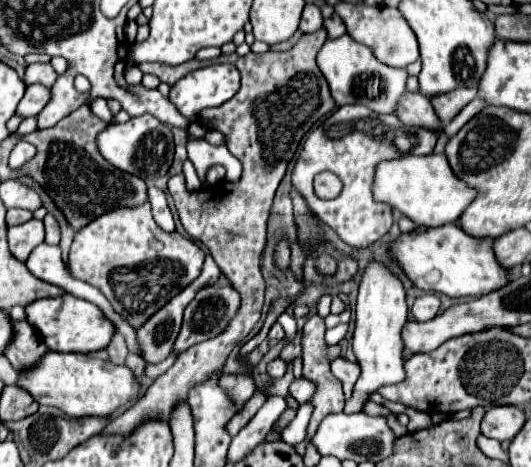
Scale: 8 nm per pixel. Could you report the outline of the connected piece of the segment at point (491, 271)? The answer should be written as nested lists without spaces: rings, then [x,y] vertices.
[[[458,224],[416,228],[410,234],[402,234],[392,252],[404,274],[424,292],[440,292],[450,298],[478,298],[510,284],[510,270],[496,260],[494,238],[468,236]]]

